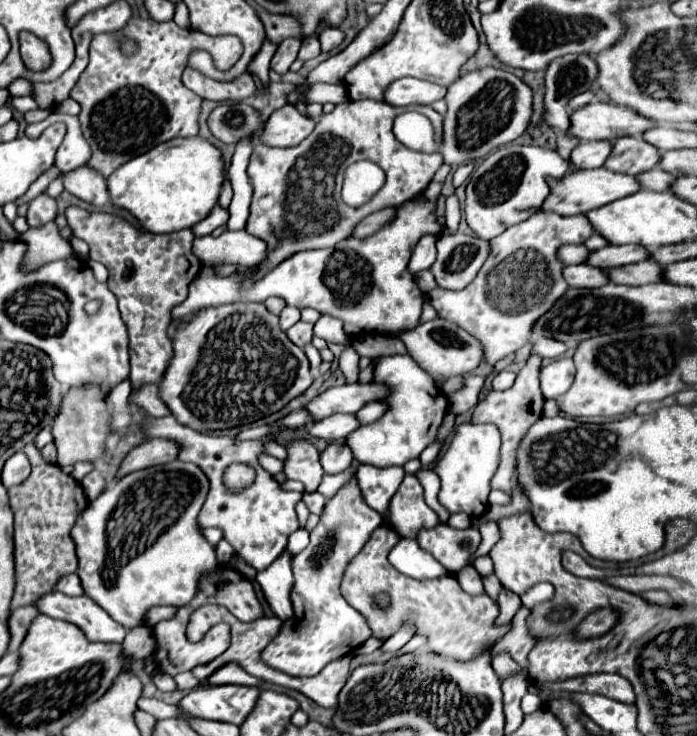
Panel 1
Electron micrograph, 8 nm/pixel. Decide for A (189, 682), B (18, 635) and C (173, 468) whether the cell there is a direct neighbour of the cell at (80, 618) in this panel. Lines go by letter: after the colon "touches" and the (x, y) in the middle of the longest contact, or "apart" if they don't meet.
A: apart
B: touches (37, 608)
C: touches (105, 611)

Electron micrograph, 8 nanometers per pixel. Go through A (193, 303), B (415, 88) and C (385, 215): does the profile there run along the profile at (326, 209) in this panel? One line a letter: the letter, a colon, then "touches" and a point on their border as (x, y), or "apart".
A: touches (294, 254)
B: touches (395, 105)
C: touches (371, 213)

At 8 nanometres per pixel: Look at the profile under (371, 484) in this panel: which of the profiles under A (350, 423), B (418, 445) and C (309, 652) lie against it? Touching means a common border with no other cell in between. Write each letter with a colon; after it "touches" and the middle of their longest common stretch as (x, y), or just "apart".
A: apart
B: touches (381, 467)
C: touches (367, 504)

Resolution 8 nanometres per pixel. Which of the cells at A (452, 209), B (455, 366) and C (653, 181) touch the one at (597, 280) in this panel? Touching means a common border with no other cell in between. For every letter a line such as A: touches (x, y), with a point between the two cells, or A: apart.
A: apart
B: apart
C: apart

